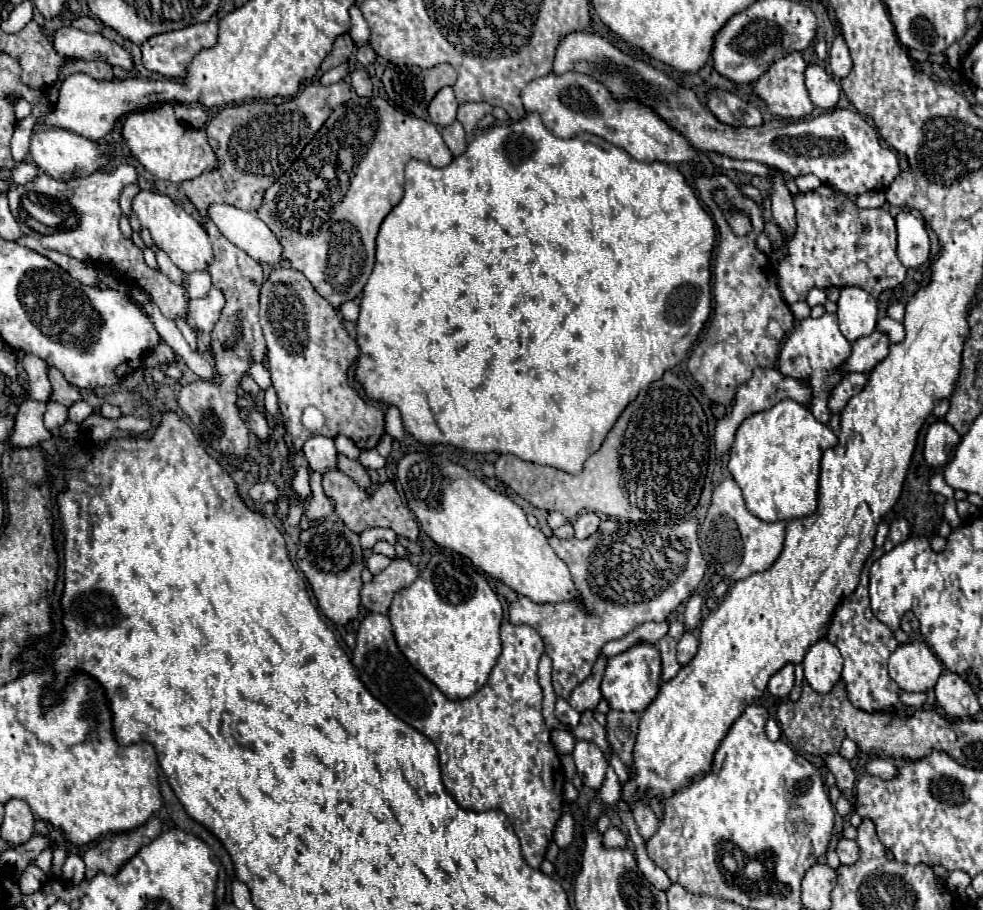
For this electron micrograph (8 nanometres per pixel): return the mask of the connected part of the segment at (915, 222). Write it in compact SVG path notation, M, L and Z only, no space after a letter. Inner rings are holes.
M900 213L898 225L898 259L906 269L918 269L930 259L928 229L922 219L912 213Z

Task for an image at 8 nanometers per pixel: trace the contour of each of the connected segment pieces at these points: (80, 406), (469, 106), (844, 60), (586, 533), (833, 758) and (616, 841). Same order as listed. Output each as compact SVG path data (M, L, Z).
M74 401L72 405L70 405L70 409L68 409L68 419L70 421L74 421L74 423L82 423L90 413L92 413L94 409L86 403L86 401Z
M462 103L458 107L458 121L464 125L466 133L472 133L476 123L486 113L492 113L492 105L488 105L488 103Z
M842 37L834 39L828 59L830 59L830 69L832 69L834 77L842 79L852 71L852 57L850 57L850 51L848 51L846 41Z
M582 513L574 521L574 537L576 539L586 539L590 537L600 525L600 517L596 513Z
M828 755L828 759L824 759L828 771L836 777L836 785L840 791L846 791L850 793L850 803L854 805L854 795L852 795L852 789L854 789L854 783L856 783L856 775L850 767L850 763L840 755Z
M610 827L604 833L604 847L626 847L626 835L618 827Z

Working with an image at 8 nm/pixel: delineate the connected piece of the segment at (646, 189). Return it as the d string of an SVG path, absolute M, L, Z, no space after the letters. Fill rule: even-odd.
M528 113L524 119L520 119L516 123L494 125L490 131L478 135L468 145L466 153L456 157L448 167L436 169L436 167L424 165L422 161L416 161L416 159L412 159L406 165L404 197L388 213L388 217L384 219L384 223L380 227L380 233L378 233L378 239L376 239L376 265L374 265L372 275L368 277L368 283L366 283L364 295L362 295L362 303L360 303L360 317L358 317L358 323L356 323L356 329L358 329L356 343L360 347L356 379L364 385L364 391L366 391L368 397L372 397L376 401L384 401L388 405L396 405L402 413L402 421L404 421L404 427L408 429L408 433L412 433L422 443L450 443L454 447L462 447L462 449L468 449L468 451L474 451L474 453L490 453L490 451L510 453L510 455L520 457L522 461L530 461L530 463L538 463L538 465L550 465L550 467L556 467L556 469L566 471L570 475L576 475L576 473L582 471L584 461L600 447L600 443L604 441L606 433L612 429L612 425L616 423L616 419L620 417L624 407L632 399L636 399L640 389L648 387L652 381L660 379L664 375L664 371L672 369L674 365L678 365L682 359L688 357L688 351L696 343L700 331L704 329L704 323L710 317L710 259L712 259L714 243L716 243L716 227L712 223L712 217L704 211L704 207L700 205L694 189L686 183L684 175L678 169L674 169L674 167L670 167L662 161L640 163L640 161L632 159L624 149L614 147L612 143L608 143L602 137L596 137L592 133L580 133L580 135L570 137L570 139L560 139L544 127L538 113Z

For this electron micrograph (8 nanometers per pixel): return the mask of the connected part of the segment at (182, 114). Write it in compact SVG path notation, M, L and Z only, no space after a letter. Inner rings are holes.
M176 105L174 111L176 111L176 117L178 117L184 125L190 125L190 127L194 127L194 129L204 129L204 127L206 127L208 115L204 113L202 107L198 107L198 105L194 105L194 107Z

